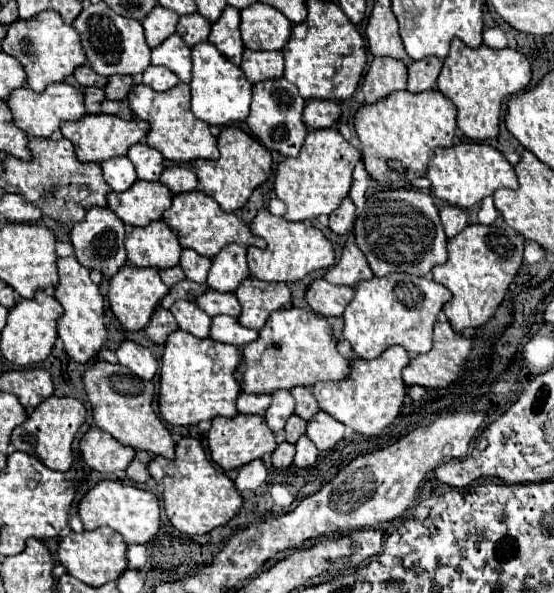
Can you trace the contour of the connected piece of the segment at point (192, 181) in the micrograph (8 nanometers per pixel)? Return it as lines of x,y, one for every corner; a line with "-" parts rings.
168,166
160,178
162,184
166,184
174,194
182,194
182,192
192,192
198,188
198,178
196,174
186,168
186,166

